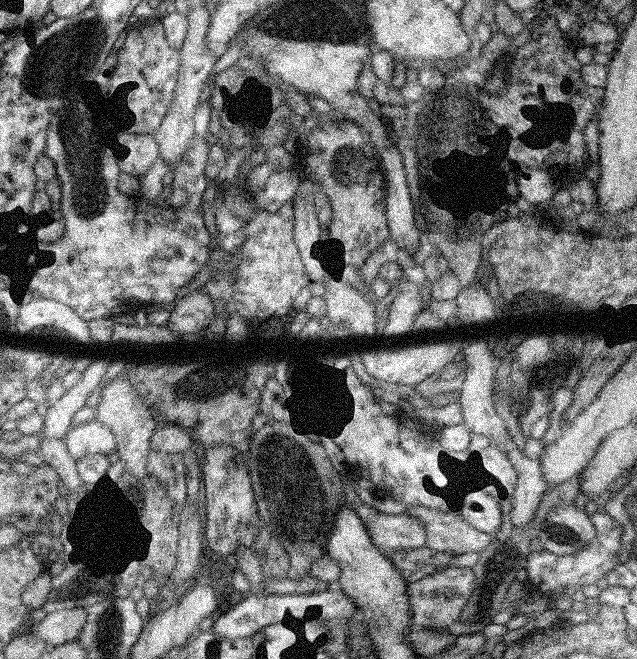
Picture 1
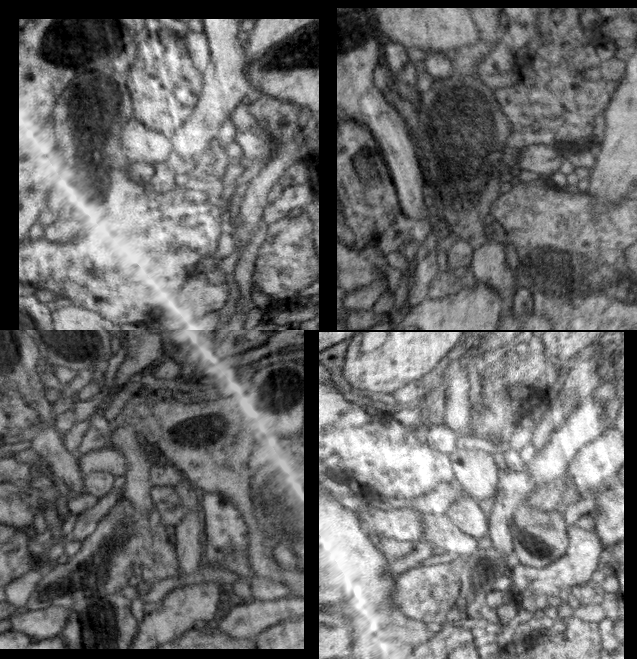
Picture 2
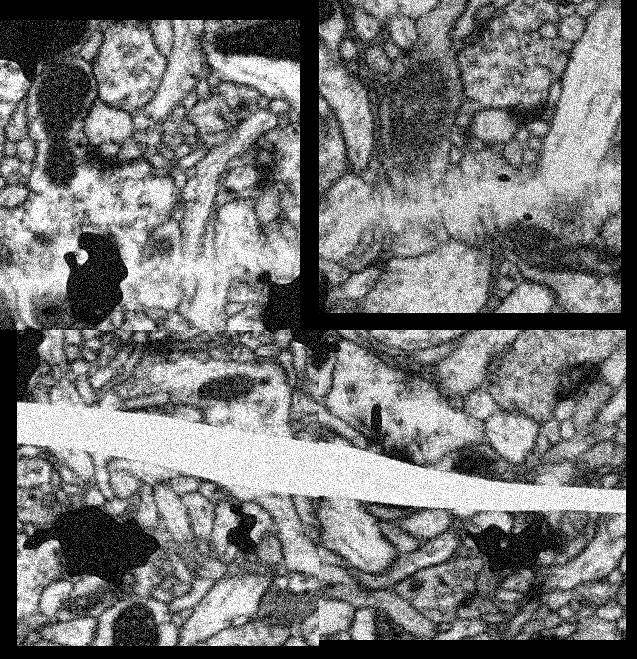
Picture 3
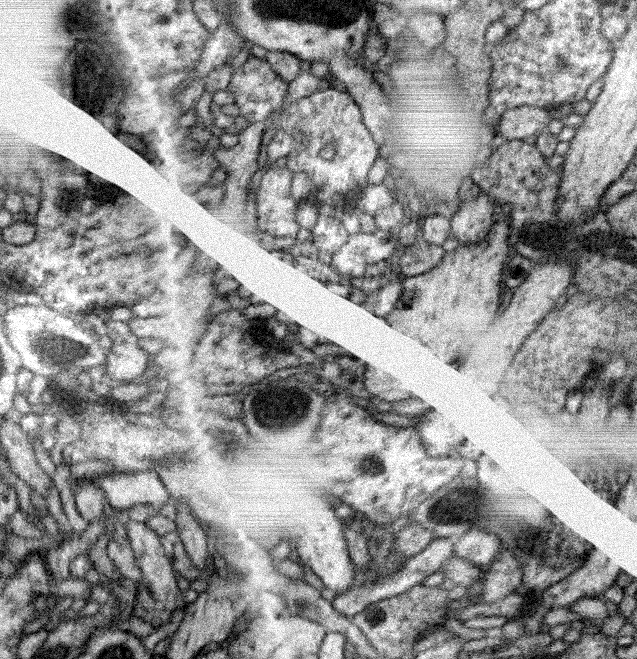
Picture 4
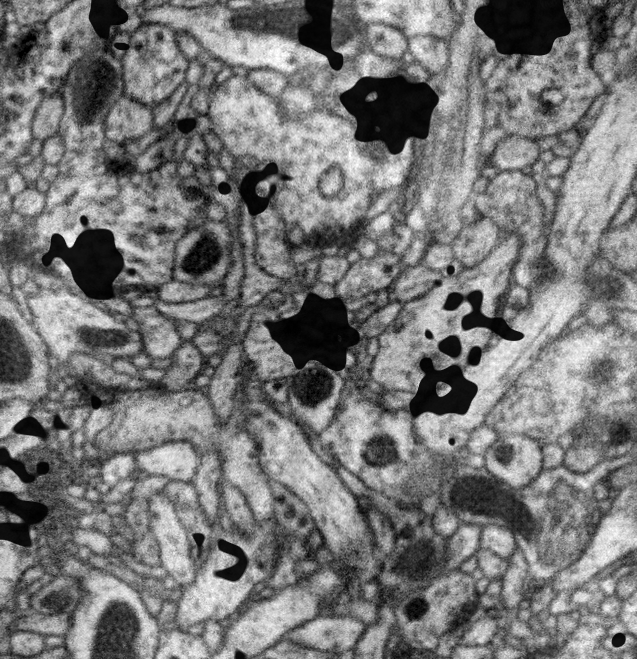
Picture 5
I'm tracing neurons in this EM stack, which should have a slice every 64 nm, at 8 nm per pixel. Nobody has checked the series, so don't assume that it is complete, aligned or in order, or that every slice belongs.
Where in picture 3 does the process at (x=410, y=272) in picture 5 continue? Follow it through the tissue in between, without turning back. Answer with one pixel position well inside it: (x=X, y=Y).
(x=417, y=241)

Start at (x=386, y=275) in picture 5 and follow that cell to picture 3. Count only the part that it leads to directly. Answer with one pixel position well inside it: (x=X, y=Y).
(x=340, y=245)

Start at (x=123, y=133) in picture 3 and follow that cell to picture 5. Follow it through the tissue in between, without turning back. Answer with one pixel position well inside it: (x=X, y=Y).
(x=128, y=120)

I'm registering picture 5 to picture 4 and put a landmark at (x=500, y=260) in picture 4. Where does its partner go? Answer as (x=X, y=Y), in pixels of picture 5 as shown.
(x=498, y=292)

